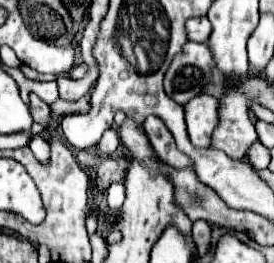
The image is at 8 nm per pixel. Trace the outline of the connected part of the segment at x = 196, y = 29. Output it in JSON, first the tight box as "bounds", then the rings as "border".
{"bounds":[186,17,210,43],"border":[[[194,17],[186,21],[186,33],[188,33],[188,41],[198,41],[198,43],[206,43],[210,37],[210,21],[208,17]]]}

